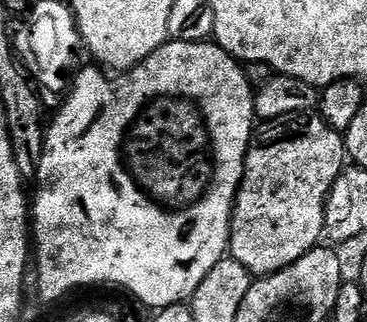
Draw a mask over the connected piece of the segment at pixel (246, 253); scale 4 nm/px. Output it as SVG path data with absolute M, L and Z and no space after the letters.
M317 113L290 114L286 118L275 118L267 121L265 124L259 125L255 129L254 137L250 139L250 147L246 153L244 176L242 177L242 183L234 201L234 214L230 217L229 257L235 258L240 264L244 264L244 268L248 268L250 275L265 276L267 274L275 274L292 264L296 264L296 260L300 260L300 256L304 256L309 250L315 249L321 243L318 241L322 238L322 229L327 229L328 226L326 221L326 204L330 189L336 178L340 176L343 167L347 165L347 162L348 155L343 135L339 131L333 130L326 121L318 117Z

